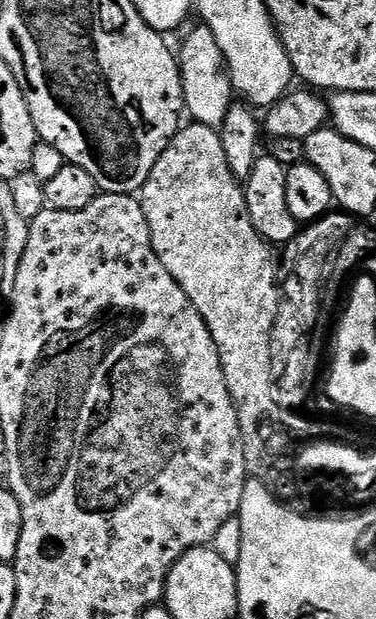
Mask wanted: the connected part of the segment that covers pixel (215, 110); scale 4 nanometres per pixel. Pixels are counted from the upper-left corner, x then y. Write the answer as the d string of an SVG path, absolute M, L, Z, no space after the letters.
M199 26L199 33L197 35L188 34L185 38L185 43L181 49L179 49L180 69L183 73L184 83L184 102L188 114L198 124L209 125L211 128L218 128L222 126L228 117L228 112L231 110L235 96L234 80L230 74L230 69L224 59L224 53L221 51L219 45L217 45L216 36L213 35L211 28L207 28L206 31L201 30Z

